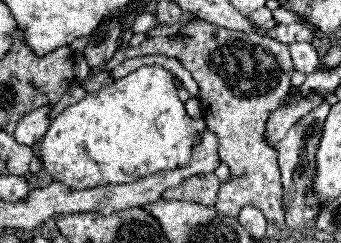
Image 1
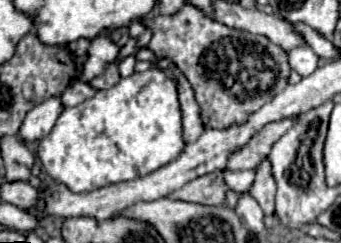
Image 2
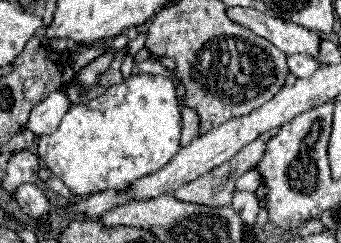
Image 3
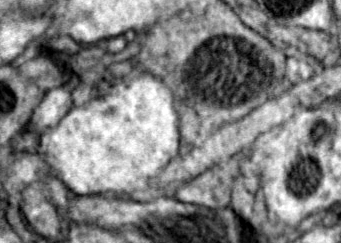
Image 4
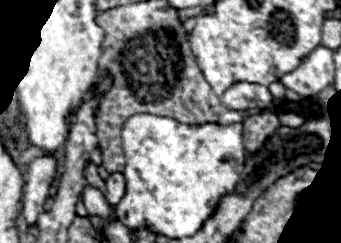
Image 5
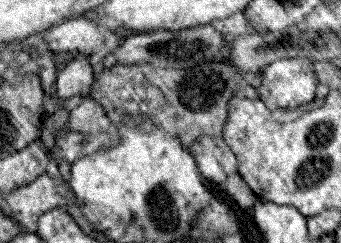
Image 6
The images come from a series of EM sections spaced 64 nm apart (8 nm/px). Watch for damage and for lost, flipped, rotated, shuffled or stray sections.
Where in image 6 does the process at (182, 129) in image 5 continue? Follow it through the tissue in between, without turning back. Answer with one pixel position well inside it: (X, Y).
(146, 190)

